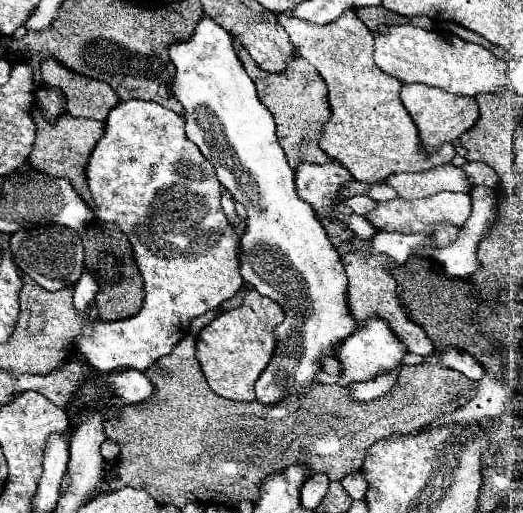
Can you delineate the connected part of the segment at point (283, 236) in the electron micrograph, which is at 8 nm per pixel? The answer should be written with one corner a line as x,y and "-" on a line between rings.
203,16
195,26
193,36
185,42
170,45
168,53
171,62
175,64
175,78
169,84
169,88
185,108
185,132
189,140
195,142
201,154
215,166
219,182
227,188
233,200
247,206
247,220
245,220
247,228
245,234
239,238
241,276
259,294
279,302
287,314
287,320
275,330
277,334
275,356
271,358
269,366
261,372
255,384
257,400
263,404
271,404
271,402
279,402
287,394
299,394
313,382
315,374
321,372
321,358
331,356
331,352
341,368
339,386
365,382
381,374
381,370
399,368
403,356
407,354
407,348
397,340
397,336
393,336
393,332
389,332
389,326
383,320
373,318
365,324
363,330
355,332
355,320
347,308
347,276
343,272
343,264
339,260
337,250
327,240
327,232
319,222
327,218
329,212
333,210
339,188
355,180
351,172
345,170
345,166
337,160
322,165
301,164
293,180
293,170
289,168
285,152
275,136
273,116
259,102
255,84
247,76
243,64
235,54
231,34
211,18

